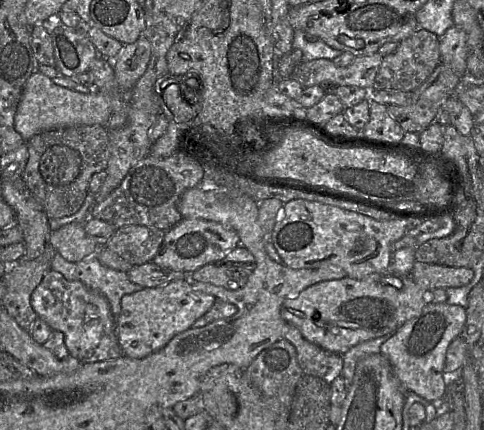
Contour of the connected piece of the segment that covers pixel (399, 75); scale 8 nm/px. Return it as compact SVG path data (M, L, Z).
M418 29L399 42L397 49L382 58L372 90L400 90L412 92L419 87L440 63L439 37L427 30Z

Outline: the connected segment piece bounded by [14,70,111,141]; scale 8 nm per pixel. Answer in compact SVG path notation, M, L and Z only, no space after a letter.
M36 70L23 87L14 117L14 128L25 141L29 141L35 135L52 129L95 124L106 127L110 113L109 95L100 92L84 94L69 90L54 84L52 79Z

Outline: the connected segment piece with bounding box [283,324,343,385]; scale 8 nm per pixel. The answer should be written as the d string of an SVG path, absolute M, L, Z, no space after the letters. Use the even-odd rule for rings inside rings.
M290 324L284 330L283 339L294 346L304 375L321 378L330 385L341 375L343 355L326 351L309 342L297 327Z

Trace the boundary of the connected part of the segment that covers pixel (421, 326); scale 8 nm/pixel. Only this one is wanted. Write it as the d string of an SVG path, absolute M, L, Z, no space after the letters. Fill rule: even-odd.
M446 302L429 303L381 345L380 353L389 360L396 378L406 392L415 393L431 403L445 397L448 384L448 377L444 373L446 351L449 344L461 335L465 321L466 308Z

